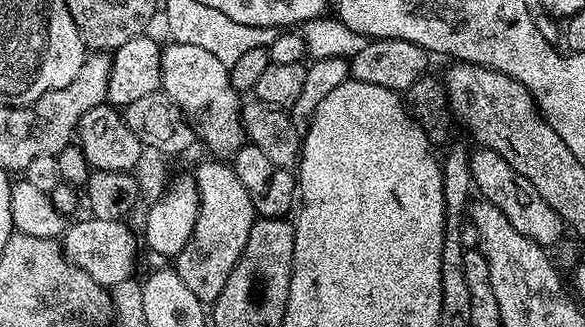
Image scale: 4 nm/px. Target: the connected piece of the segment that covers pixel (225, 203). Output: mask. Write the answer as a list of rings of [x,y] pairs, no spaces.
[[[208,159],[192,173],[198,186],[198,218],[190,240],[175,257],[175,269],[191,293],[205,306],[212,306],[219,294],[223,294],[223,286],[227,286],[227,278],[231,278],[243,246],[247,246],[247,234],[251,234],[255,213],[243,182],[239,182],[232,167],[220,159]]]

